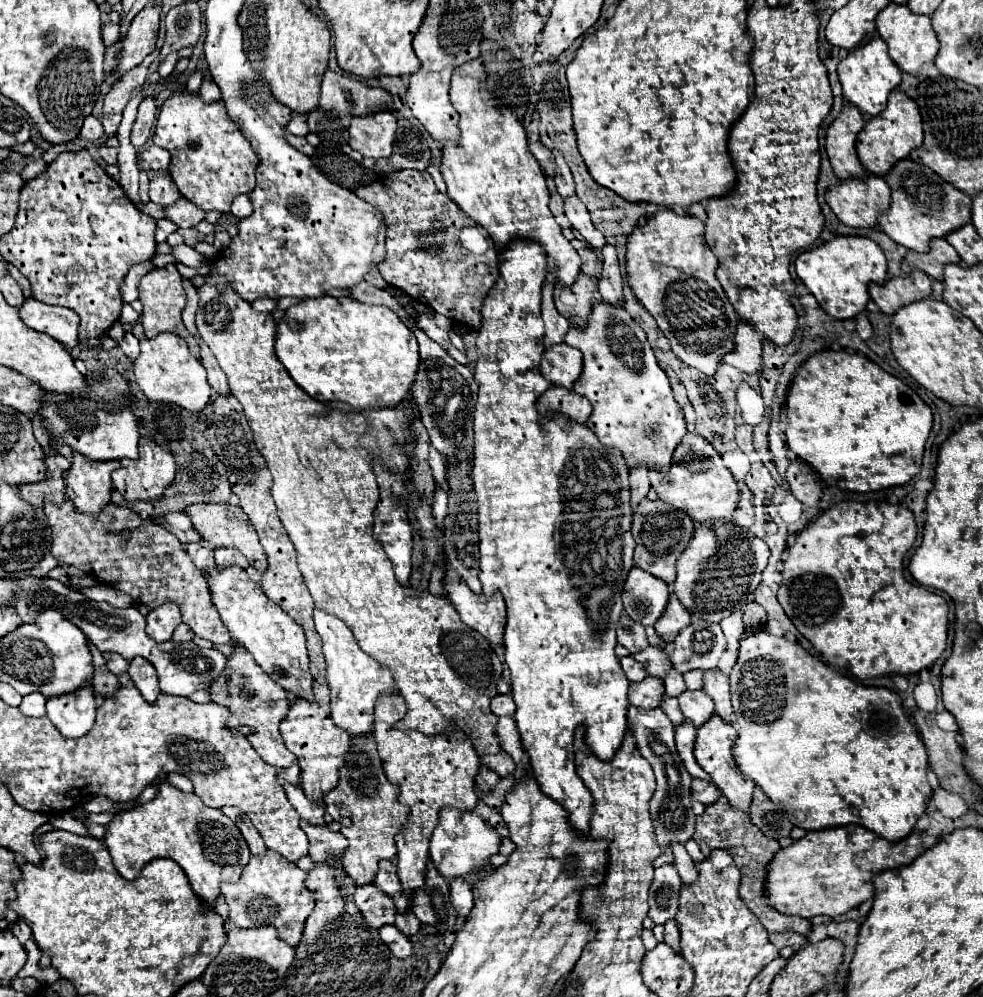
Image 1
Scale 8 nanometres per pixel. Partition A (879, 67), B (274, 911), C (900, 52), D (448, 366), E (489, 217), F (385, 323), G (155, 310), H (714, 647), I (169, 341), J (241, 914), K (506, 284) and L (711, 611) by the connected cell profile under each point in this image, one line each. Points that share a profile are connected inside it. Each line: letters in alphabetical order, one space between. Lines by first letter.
A
B J
C
D
E
F
G
H
I
K
L

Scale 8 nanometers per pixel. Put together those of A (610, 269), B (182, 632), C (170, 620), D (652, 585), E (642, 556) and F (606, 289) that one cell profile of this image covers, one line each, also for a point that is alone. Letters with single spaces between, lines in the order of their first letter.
A F
B
C
D
E

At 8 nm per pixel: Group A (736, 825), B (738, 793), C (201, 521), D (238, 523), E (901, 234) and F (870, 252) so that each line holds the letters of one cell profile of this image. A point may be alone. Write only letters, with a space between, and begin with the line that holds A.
A
B
C D
E
F

